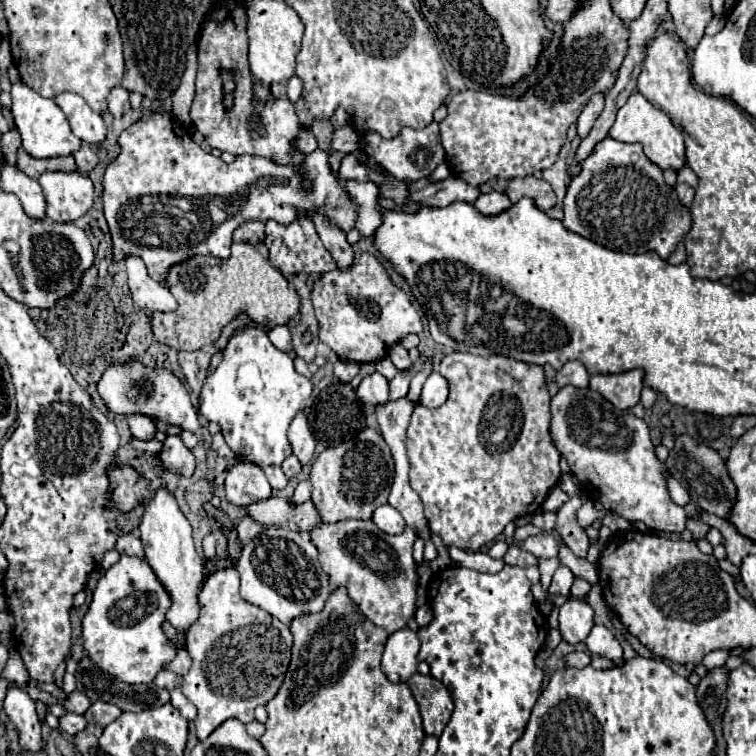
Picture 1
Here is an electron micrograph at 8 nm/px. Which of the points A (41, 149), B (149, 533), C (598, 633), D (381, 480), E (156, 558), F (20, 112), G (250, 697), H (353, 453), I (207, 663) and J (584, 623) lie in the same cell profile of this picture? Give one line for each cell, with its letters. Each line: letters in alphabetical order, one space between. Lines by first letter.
A F
B E
C
D H
G I
J

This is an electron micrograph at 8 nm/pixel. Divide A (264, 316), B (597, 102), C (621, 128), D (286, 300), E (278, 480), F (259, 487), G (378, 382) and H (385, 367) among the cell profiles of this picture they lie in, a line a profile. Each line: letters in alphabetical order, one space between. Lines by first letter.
A D
B
C
E
F
G
H

